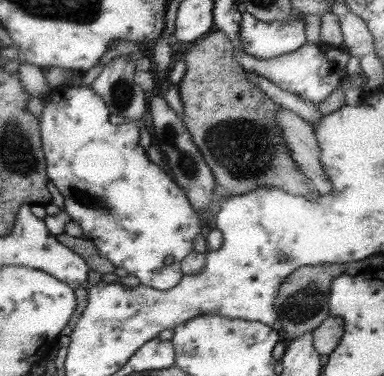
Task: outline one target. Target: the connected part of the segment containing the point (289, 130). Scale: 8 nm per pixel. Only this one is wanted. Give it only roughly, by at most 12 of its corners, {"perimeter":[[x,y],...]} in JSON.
{"perimeter":[[282,106],[275,120],[313,188],[334,193],[314,127]]}

